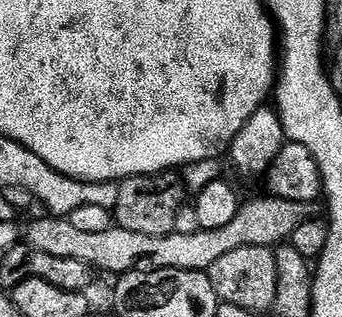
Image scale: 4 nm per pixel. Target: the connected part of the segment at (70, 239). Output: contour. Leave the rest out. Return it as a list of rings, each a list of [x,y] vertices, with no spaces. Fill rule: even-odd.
[[[265,194],[265,199],[252,199],[241,202],[235,216],[227,224],[218,229],[205,231],[201,229],[195,234],[173,231],[162,237],[146,237],[146,233],[130,233],[130,229],[122,229],[113,225],[106,233],[85,233],[70,225],[67,217],[51,213],[45,219],[36,219],[28,227],[26,242],[29,247],[39,249],[42,253],[51,253],[53,257],[71,257],[73,261],[86,261],[97,272],[105,271],[111,277],[129,275],[132,271],[165,271],[166,269],[182,269],[183,271],[202,271],[207,273],[210,265],[218,261],[218,257],[226,257],[226,253],[234,253],[234,249],[250,249],[251,247],[277,248],[285,241],[291,240],[292,234],[305,221],[321,218],[322,211],[315,202],[292,201],[274,194]]]

